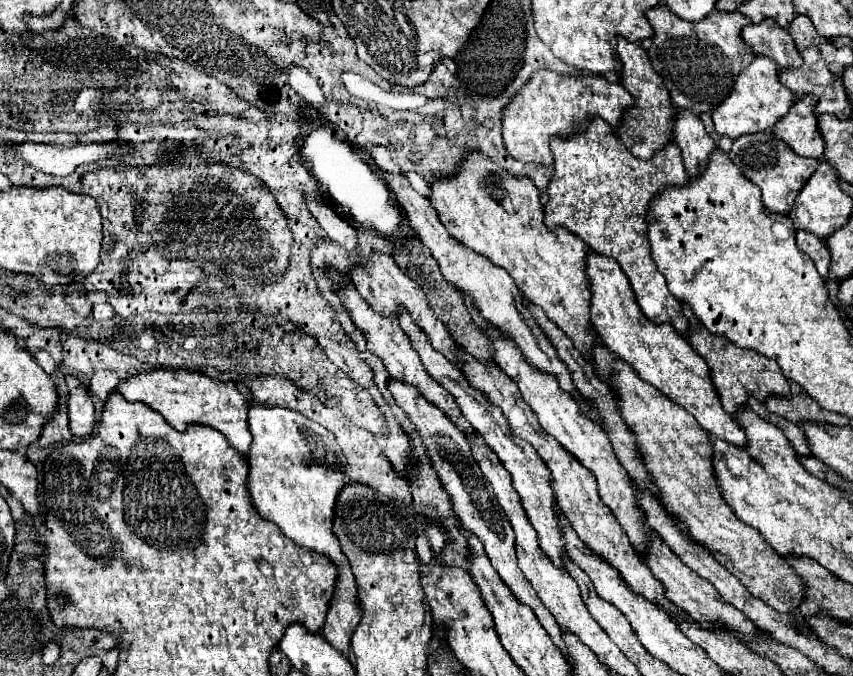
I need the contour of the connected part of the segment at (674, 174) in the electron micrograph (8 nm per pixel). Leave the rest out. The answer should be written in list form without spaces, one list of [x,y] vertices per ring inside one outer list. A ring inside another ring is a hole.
[[[593,118],[589,120],[589,130],[585,134],[567,140],[553,138],[551,150],[555,154],[555,164],[553,180],[547,190],[549,202],[545,206],[545,226],[565,226],[593,252],[617,260],[631,282],[641,312],[655,324],[671,322],[681,336],[687,336],[687,318],[683,316],[681,302],[671,296],[665,276],[653,262],[647,222],[643,218],[643,212],[647,216],[655,194],[669,186],[685,186],[689,182],[677,144],[667,144],[665,150],[655,152],[651,160],[639,160],[621,144],[621,140],[617,140],[617,134],[605,120]],[[597,124],[599,132],[597,136],[591,136],[595,134],[593,130],[597,130]]]

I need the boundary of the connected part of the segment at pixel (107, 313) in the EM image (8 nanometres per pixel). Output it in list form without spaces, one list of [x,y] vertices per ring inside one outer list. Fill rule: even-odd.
[[[95,304],[93,306],[93,318],[97,318],[97,320],[109,320],[113,316],[115,316],[115,312],[113,312],[111,304]]]

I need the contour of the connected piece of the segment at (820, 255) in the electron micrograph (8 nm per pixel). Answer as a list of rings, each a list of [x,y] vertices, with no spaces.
[[[797,232],[797,246],[801,252],[809,254],[809,258],[815,262],[815,268],[817,272],[827,278],[827,272],[829,272],[829,262],[831,262],[831,254],[827,250],[827,244],[825,240],[821,240],[819,236],[813,236],[809,232]]]

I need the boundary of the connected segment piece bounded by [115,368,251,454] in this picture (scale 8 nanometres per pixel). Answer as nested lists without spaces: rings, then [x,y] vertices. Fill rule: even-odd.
[[[153,368],[153,370],[141,370],[137,374],[131,374],[119,380],[115,390],[121,392],[127,400],[147,404],[149,408],[159,412],[179,432],[185,432],[187,426],[193,426],[193,424],[211,426],[219,430],[237,452],[245,454],[249,450],[249,444],[251,444],[251,432],[247,426],[249,400],[237,390],[237,384],[233,382],[221,382],[203,372]]]

